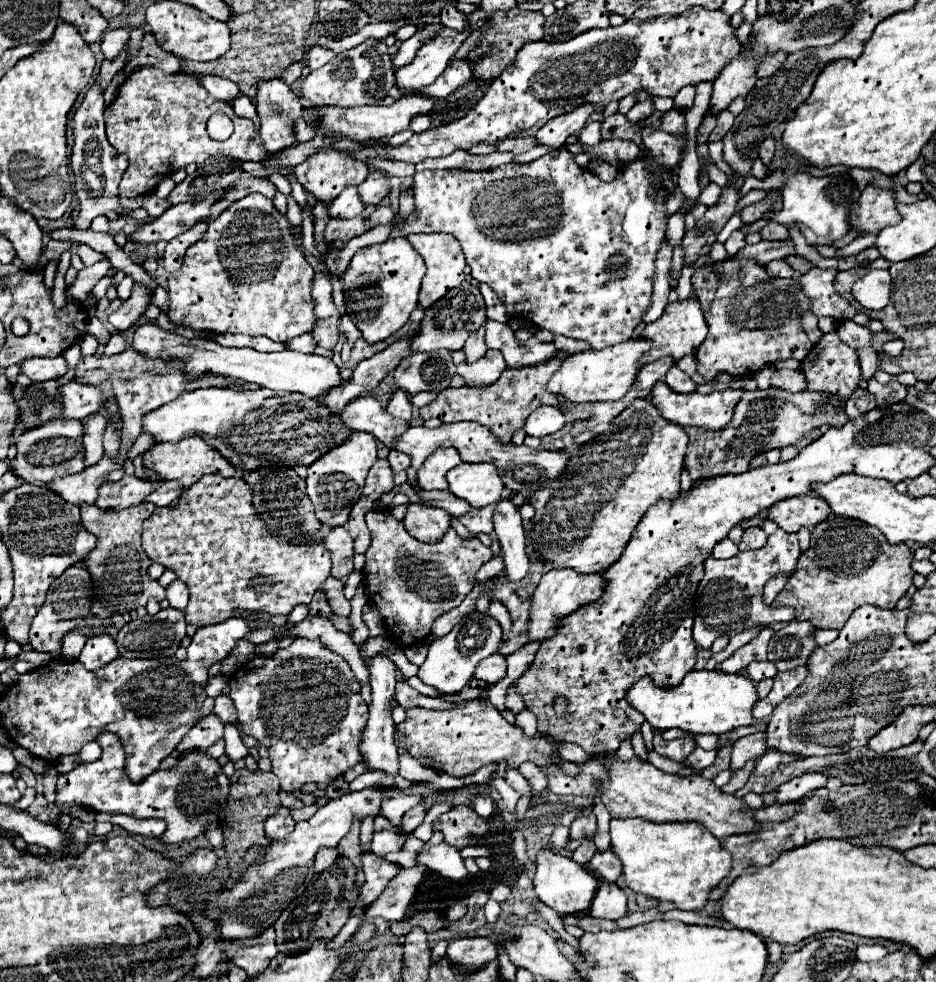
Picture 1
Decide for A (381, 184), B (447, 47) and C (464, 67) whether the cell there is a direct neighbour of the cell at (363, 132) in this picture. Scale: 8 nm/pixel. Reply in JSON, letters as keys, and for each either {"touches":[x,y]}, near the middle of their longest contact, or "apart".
{"A":"apart","B":{"touches":[410,94]},"C":{"touches":[427,95]}}

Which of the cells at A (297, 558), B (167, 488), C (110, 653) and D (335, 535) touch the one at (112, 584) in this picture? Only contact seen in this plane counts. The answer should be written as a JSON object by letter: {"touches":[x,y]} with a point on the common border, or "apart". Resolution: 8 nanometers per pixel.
{"A":{"touches":[141,537]},"B":{"touches":[151,503]},"C":"apart","D":"apart"}

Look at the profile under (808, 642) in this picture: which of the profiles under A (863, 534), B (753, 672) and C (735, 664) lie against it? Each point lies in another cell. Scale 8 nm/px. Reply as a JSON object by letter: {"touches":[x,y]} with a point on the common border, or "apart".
{"A":{"touches":[807,619]},"B":{"touches":[772,664]},"C":{"touches":[767,645]}}

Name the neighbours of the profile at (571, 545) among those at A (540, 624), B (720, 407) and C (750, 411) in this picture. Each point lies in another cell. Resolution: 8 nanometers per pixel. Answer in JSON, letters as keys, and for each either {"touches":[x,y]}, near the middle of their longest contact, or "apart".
{"A":{"touches":[578,571]},"B":{"touches":[663,415]},"C":{"touches":[687,446]}}

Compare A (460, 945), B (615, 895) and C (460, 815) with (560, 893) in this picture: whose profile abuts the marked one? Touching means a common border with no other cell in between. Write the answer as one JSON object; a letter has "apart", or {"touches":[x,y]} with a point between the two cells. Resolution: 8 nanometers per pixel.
{"A":"apart","B":{"touches":[593,896]},"C":"apart"}

